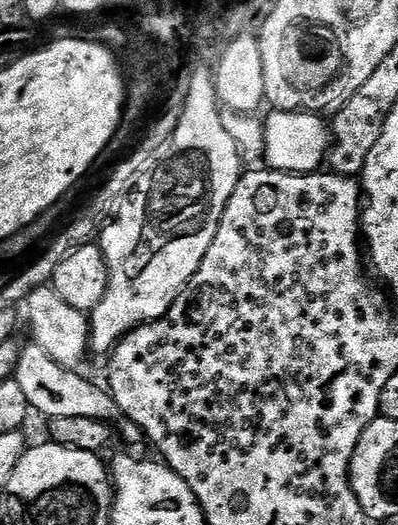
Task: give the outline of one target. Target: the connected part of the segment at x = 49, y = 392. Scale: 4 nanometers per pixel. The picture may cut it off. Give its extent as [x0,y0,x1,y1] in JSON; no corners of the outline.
[16,343,144,445]

